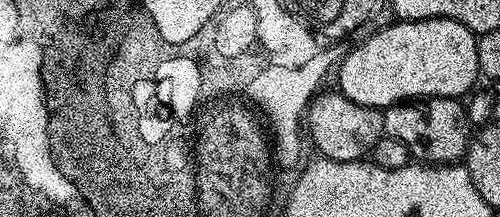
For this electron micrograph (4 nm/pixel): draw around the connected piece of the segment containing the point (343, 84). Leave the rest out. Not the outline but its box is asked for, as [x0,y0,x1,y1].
[339,18,481,110]

